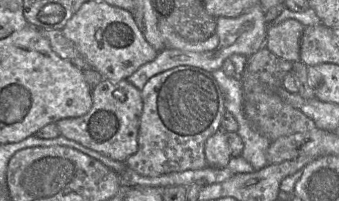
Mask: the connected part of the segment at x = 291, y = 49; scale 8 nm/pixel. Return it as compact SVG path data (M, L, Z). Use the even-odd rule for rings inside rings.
M294 19L271 26L266 31L265 48L292 63L300 61L300 41L304 27Z

